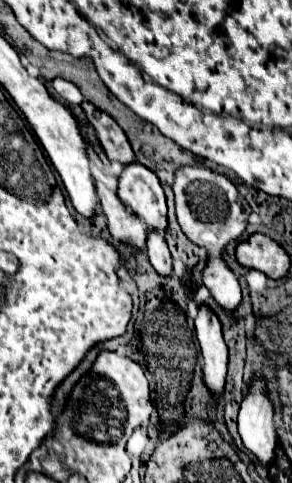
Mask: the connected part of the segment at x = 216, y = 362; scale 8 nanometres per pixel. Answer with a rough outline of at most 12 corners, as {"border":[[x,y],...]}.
{"border":[[207,304],[197,308],[195,332],[205,382],[221,396],[227,344],[221,322]]}

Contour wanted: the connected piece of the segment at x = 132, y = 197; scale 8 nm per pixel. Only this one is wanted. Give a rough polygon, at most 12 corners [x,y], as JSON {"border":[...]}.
{"border":[[141,162],[125,164],[119,198],[147,226],[167,228],[165,192]]}

